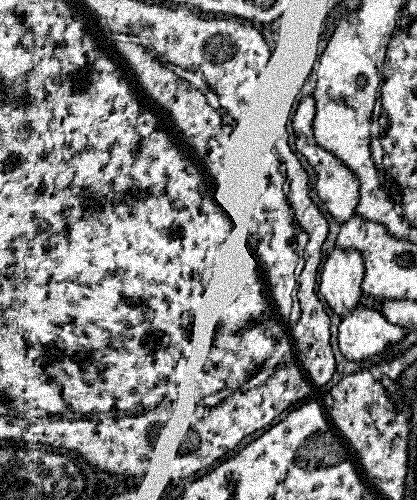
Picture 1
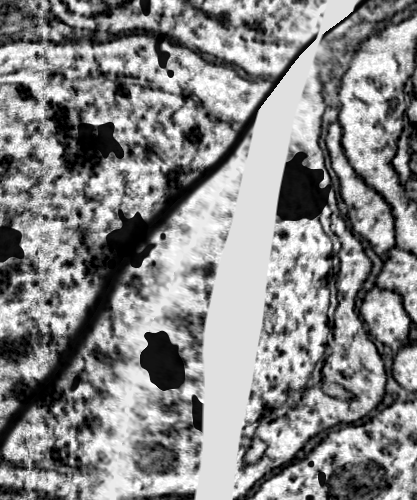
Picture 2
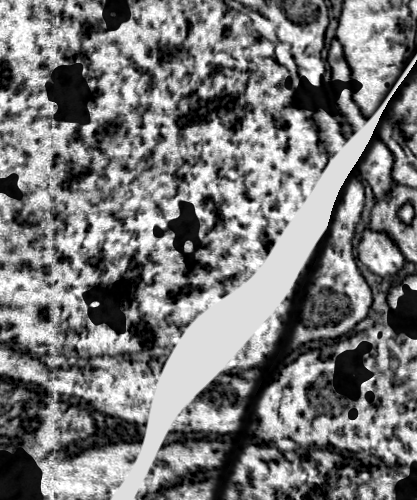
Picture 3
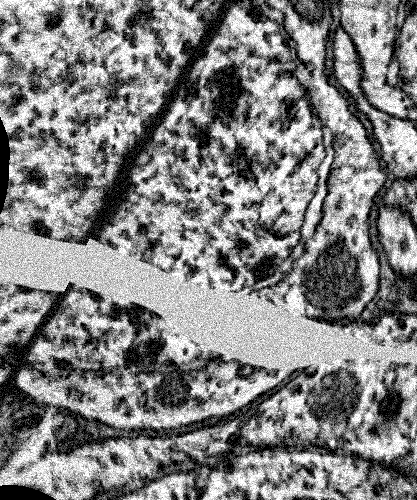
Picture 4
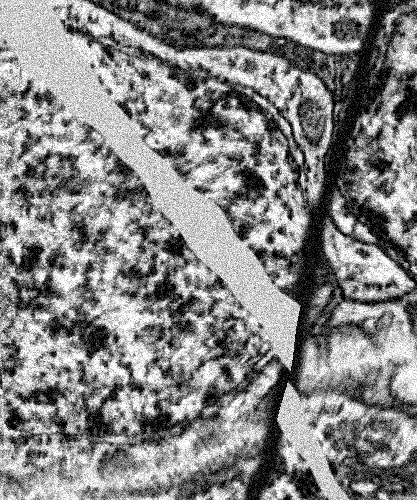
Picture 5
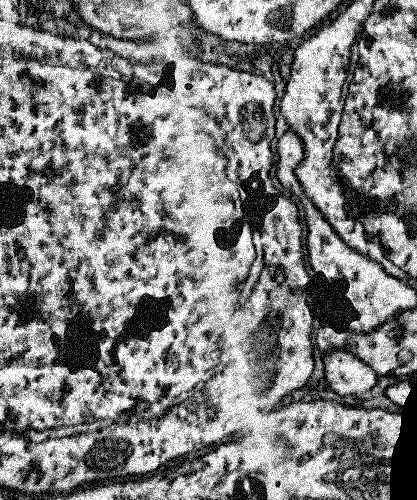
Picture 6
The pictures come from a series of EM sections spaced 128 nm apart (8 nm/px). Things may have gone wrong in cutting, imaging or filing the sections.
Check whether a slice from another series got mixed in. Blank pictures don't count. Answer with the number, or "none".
none

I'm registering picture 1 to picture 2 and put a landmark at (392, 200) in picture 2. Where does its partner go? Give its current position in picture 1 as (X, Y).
(360, 180)

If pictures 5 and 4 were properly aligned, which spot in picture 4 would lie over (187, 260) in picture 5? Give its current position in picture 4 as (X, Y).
(217, 145)

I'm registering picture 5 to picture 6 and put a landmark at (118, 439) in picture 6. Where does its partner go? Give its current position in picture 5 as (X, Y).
(122, 449)

